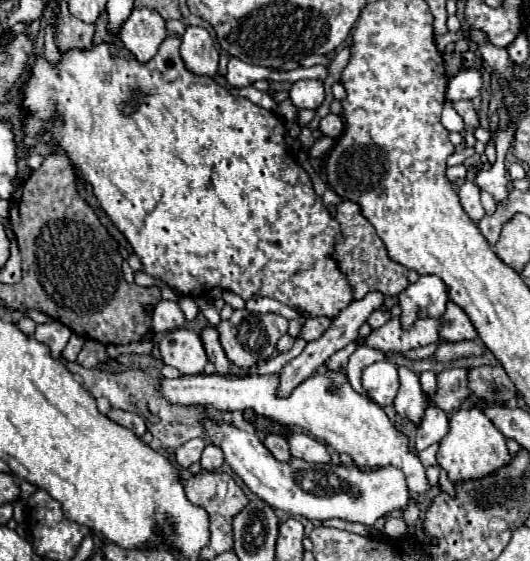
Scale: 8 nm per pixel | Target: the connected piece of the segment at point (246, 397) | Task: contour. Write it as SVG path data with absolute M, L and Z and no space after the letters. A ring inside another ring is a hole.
M315 373L303 381L287 399L277 397L277 375L257 375L245 379L227 379L221 375L185 375L179 379L165 379L161 389L171 403L203 405L221 411L253 409L255 413L265 415L281 425L297 425L301 429L309 429L319 441L329 443L337 453L351 455L359 469L383 469L387 465L401 469L413 495L425 493L431 487L427 483L423 463L409 449L407 435L395 429L381 405L371 403L355 393L345 373ZM329 387L335 387L337 393L329 393Z

